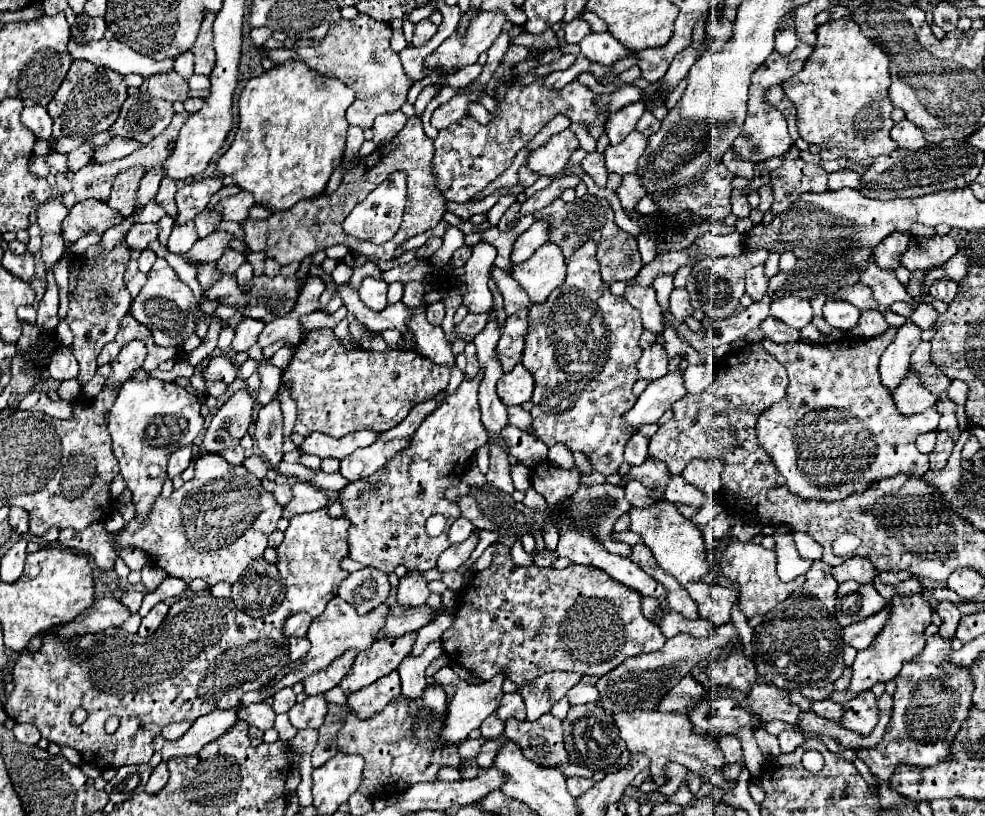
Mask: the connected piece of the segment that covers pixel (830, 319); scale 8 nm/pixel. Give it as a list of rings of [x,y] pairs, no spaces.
[[[829,298],[825,302],[825,320],[833,328],[851,330],[857,324],[859,316],[861,316],[861,312],[857,312],[857,308],[853,304],[849,304],[847,300],[833,300],[833,298]]]

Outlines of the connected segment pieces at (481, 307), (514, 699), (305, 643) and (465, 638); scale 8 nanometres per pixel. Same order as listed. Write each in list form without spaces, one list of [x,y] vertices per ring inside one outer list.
[[[481,242],[473,248],[473,254],[465,264],[467,294],[463,296],[463,304],[473,314],[489,312],[493,306],[493,294],[487,286],[487,280],[489,280],[489,272],[495,256],[497,256],[497,250],[491,244]]]
[[[513,692],[513,694],[505,694],[499,708],[497,708],[497,716],[501,720],[509,720],[509,718],[517,718],[517,720],[525,720],[527,714],[525,714],[525,702],[523,698]]]
[[[291,636],[289,638],[289,658],[291,662],[297,662],[301,656],[305,656],[311,648],[311,642],[309,638],[297,638],[297,636]]]
[[[495,544],[493,564],[477,572],[459,596],[459,610],[451,628],[441,636],[443,650],[451,664],[467,668],[481,680],[491,680],[497,672],[507,672],[521,686],[545,672],[565,670],[581,676],[603,676],[631,656],[657,652],[665,644],[661,630],[643,616],[641,594],[615,582],[607,572],[593,566],[567,566],[563,570],[517,566],[505,544]]]

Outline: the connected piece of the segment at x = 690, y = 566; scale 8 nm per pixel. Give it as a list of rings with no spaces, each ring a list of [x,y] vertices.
[[[661,500],[651,504],[649,508],[629,508],[629,530],[637,532],[641,536],[641,540],[651,548],[653,556],[657,558],[659,566],[673,574],[679,584],[687,584],[687,582],[695,582],[701,580],[701,576],[705,572],[709,572],[709,562],[707,562],[707,554],[705,554],[705,538],[701,534],[701,530],[689,522],[673,502],[669,500]]]

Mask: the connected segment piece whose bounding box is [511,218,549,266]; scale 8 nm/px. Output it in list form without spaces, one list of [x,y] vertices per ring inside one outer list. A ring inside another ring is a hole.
[[[535,220],[535,222],[523,232],[513,246],[511,252],[511,262],[521,264],[523,260],[527,260],[529,256],[533,256],[533,252],[549,242],[549,220]]]

